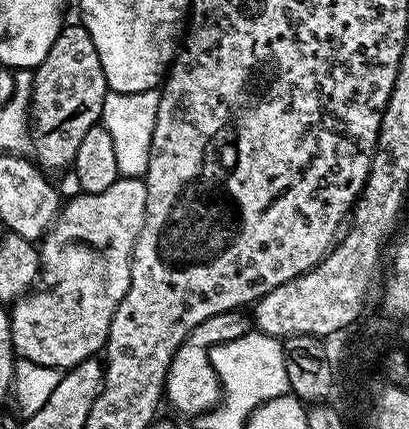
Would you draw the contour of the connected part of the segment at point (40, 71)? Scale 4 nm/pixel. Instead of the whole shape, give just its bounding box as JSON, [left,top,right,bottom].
[30,24,110,171]

